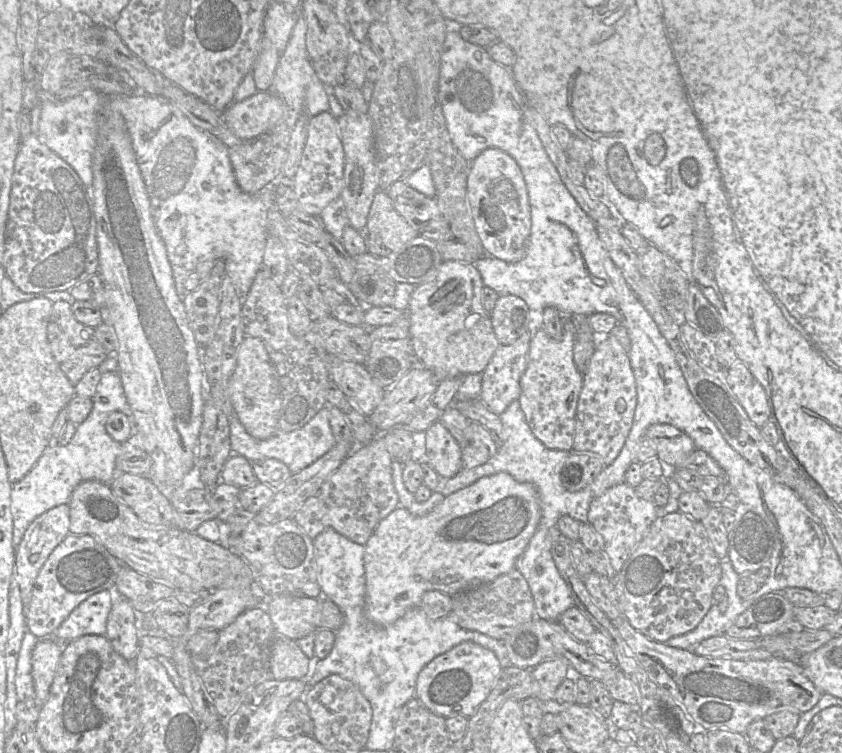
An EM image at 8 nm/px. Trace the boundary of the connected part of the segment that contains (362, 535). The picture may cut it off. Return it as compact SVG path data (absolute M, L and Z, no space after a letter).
M377 432L369 443L356 447L320 490L294 514L293 520L312 540L325 529L332 528L349 540L364 545L379 522L399 506L392 481L392 457L384 440L386 433Z

